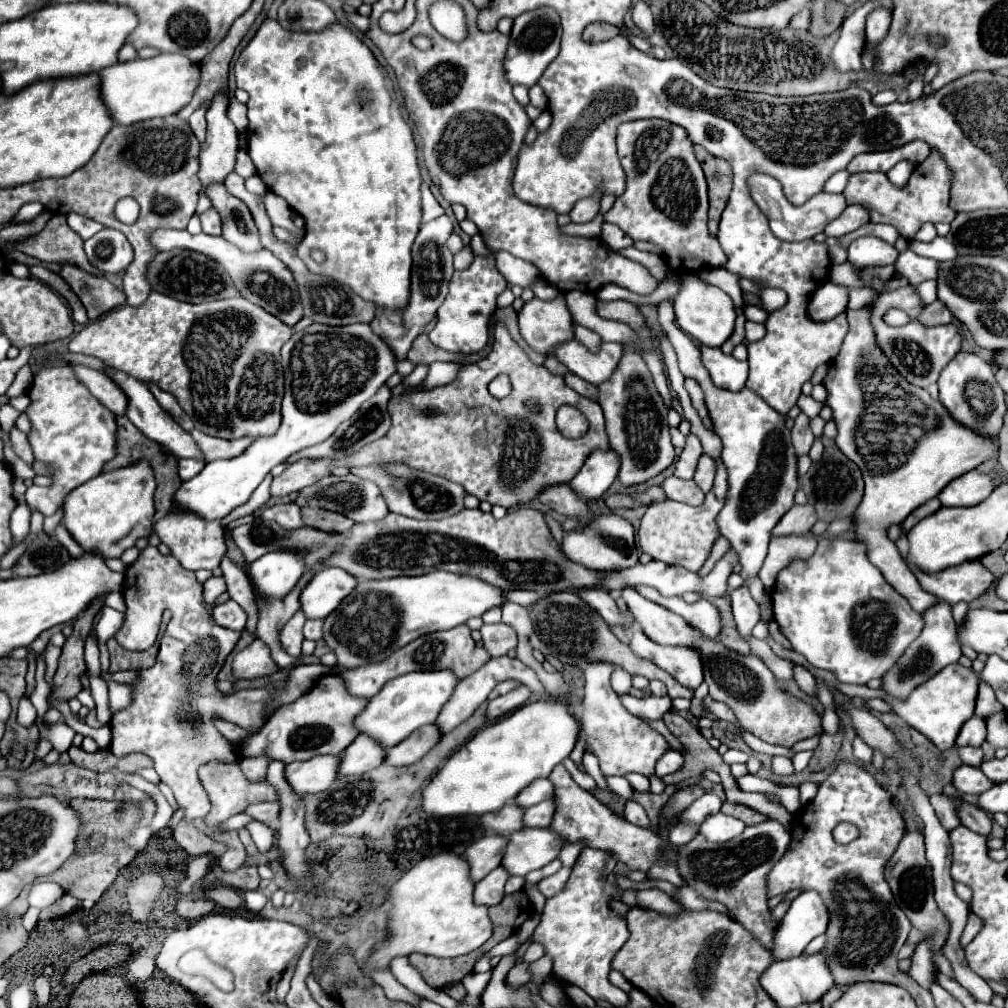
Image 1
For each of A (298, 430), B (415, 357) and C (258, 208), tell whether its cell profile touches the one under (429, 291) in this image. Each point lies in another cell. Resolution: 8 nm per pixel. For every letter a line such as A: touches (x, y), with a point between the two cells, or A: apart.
A: touches (385, 341)
B: touches (412, 343)
C: touches (374, 315)

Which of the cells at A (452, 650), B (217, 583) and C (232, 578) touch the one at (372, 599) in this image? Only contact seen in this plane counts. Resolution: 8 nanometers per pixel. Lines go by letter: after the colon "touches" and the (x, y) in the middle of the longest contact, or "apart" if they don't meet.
A: touches (400, 648)
B: apart
C: apart

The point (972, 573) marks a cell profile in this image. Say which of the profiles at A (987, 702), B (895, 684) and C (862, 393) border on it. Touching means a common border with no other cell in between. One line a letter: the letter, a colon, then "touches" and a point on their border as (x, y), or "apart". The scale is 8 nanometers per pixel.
A: apart
B: touches (946, 602)
C: touches (921, 586)

